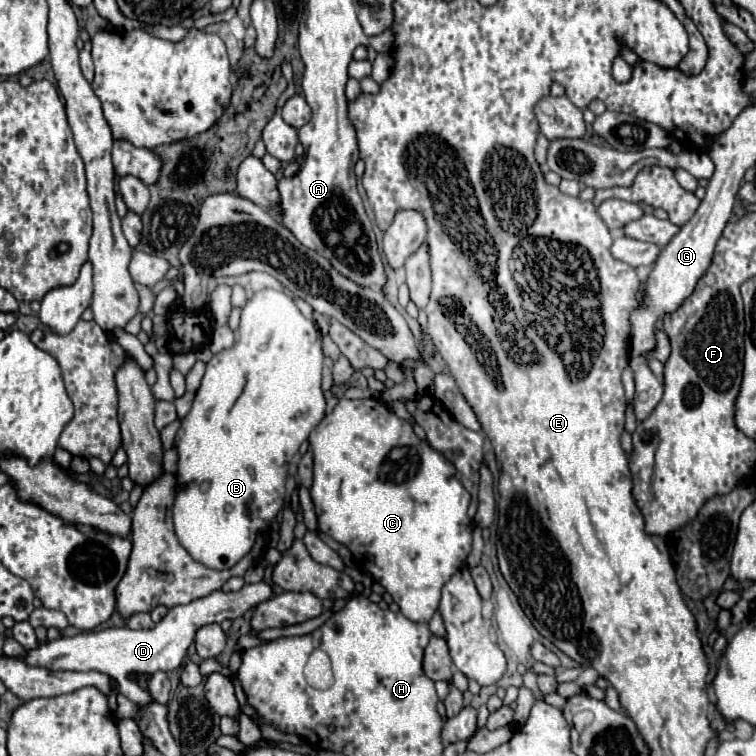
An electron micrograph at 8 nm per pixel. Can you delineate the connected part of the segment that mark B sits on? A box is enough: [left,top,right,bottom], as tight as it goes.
[173,288,325,570]

